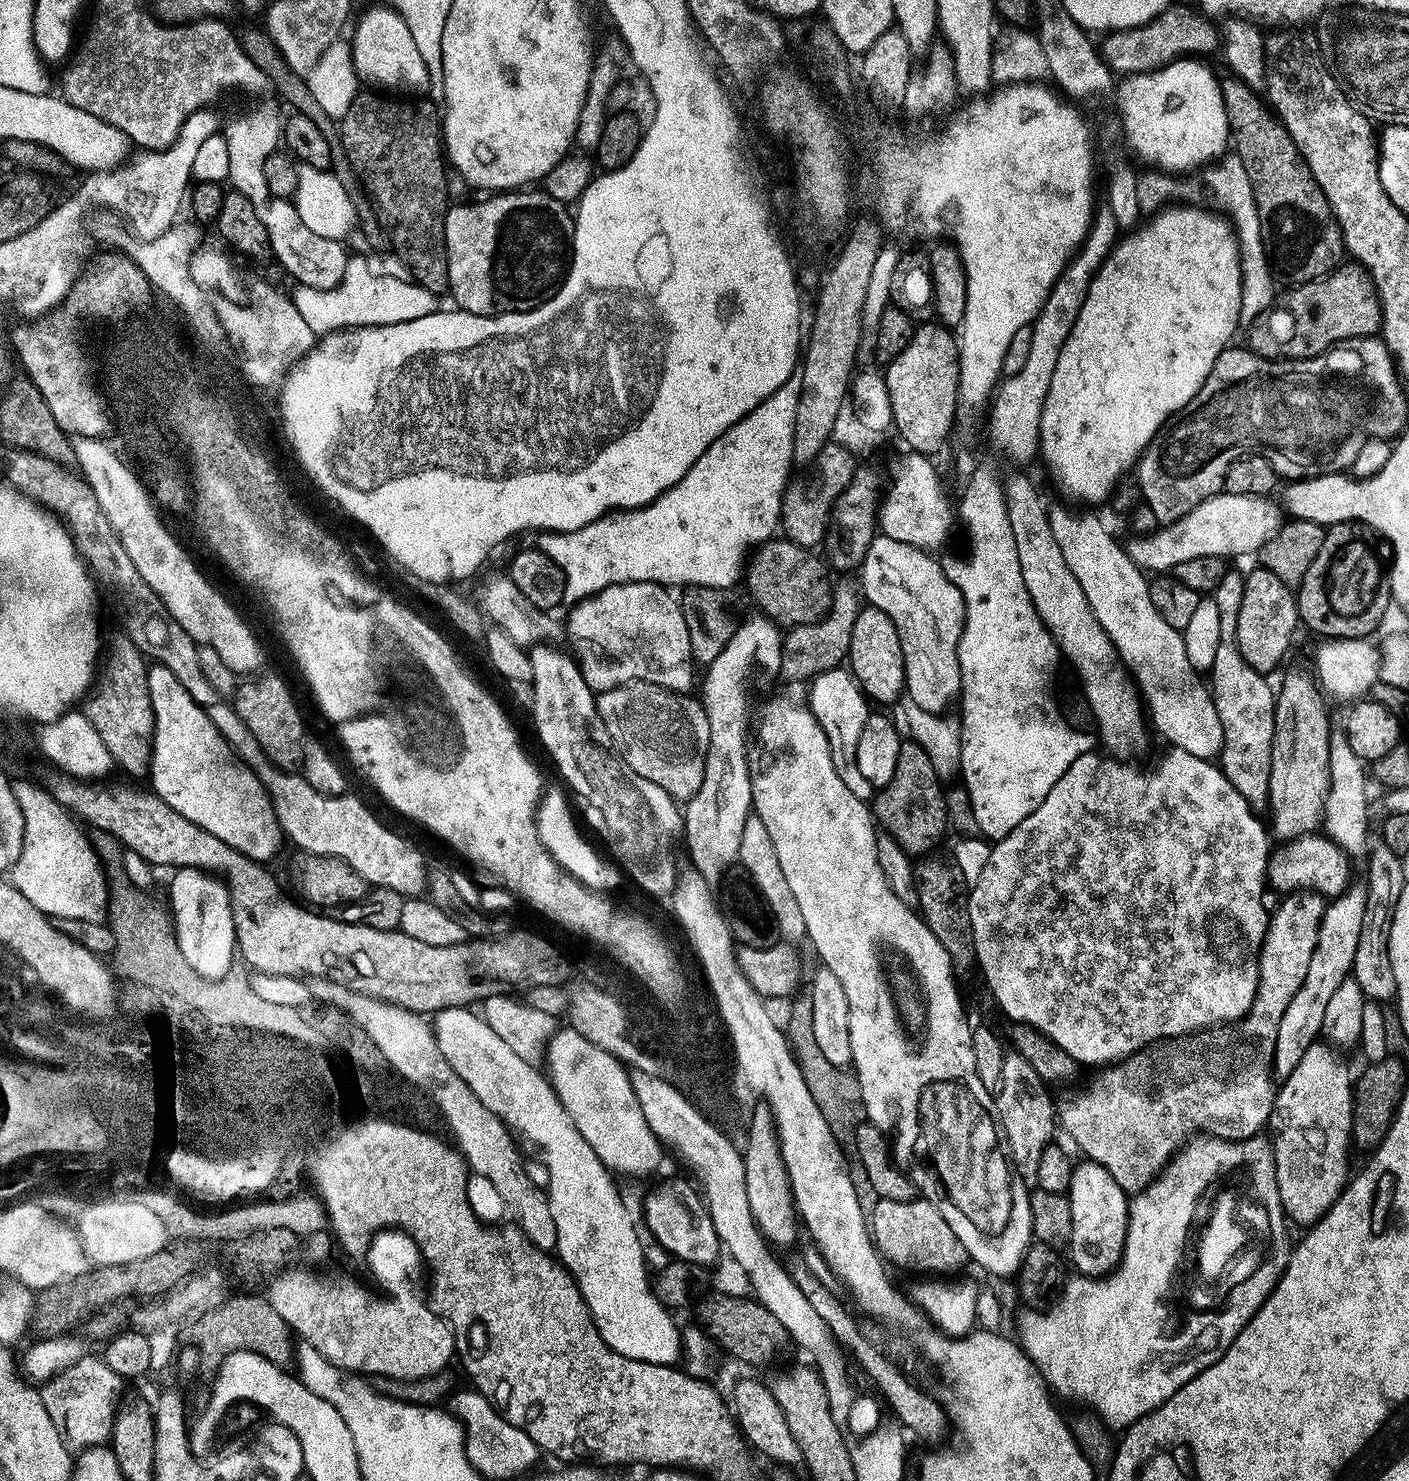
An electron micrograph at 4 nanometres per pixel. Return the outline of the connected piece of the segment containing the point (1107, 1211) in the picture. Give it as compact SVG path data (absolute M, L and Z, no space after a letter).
M1086 1158L1073 1167L1066 1195L1072 1214L1068 1258L1075 1266L1073 1269L1079 1275L1093 1278L1108 1275L1117 1267L1124 1253L1130 1203L1128 1194L1118 1186L1104 1166Z

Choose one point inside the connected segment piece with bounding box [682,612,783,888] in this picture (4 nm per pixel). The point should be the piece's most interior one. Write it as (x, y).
(712, 820)

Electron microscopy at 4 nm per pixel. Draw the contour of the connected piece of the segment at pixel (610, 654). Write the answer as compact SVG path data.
M650 582L611 584L571 605L566 636L568 632L572 639L571 651L594 693L637 682L657 684L681 694L693 691L694 633L688 627L681 601L677 597L675 600L668 591L665 585Z

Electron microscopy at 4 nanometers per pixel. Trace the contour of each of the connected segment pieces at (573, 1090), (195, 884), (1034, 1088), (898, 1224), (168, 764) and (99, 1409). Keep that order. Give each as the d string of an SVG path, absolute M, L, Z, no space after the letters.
M564 1026L548 1044L546 1075L568 1117L609 1172L617 1177L643 1178L659 1166L661 1140L647 1125L624 1064L582 1038L572 1027Z
M178 868L171 873L171 876L172 881L168 884L168 900L172 903L170 917L175 928L178 947L186 962L199 976L212 981L222 979L233 971L232 955L235 957L238 952L229 885L223 879L196 868Z
M1012 1050L1006 1055L1000 1066L1000 1086L996 1089L994 1097L996 1101L996 1114L1002 1126L1007 1151L1011 1159L1016 1176L1023 1182L1024 1187L1033 1190L1038 1187L1038 1162L1042 1150L1051 1143L1053 1132L1056 1131L1056 1106L1051 1096L1046 1092L1048 1090L1045 1081L1041 1079L1034 1066L1022 1058L1019 1052Z
M917 1198L910 1202L881 1199L870 1214L870 1235L877 1253L889 1265L897 1264L912 1272L956 1274L963 1264L969 1263L968 1251L962 1242L958 1242L958 1237L954 1235L954 1230L950 1230L946 1218L938 1214L938 1206L934 1206L927 1198Z
M152 666L148 670L150 702L154 710L156 725L152 739L152 771L150 773L151 791L166 803L188 818L196 826L208 830L210 834L232 846L234 850L259 862L267 862L280 848L282 833L275 808L262 781L244 763L237 759L222 734L204 712L201 704L186 692L174 674L163 666Z
M85 1354L64 1372L58 1373L39 1389L50 1422L58 1426L58 1434L72 1450L104 1446L111 1441L116 1410L122 1403L122 1378L110 1370L99 1355Z

